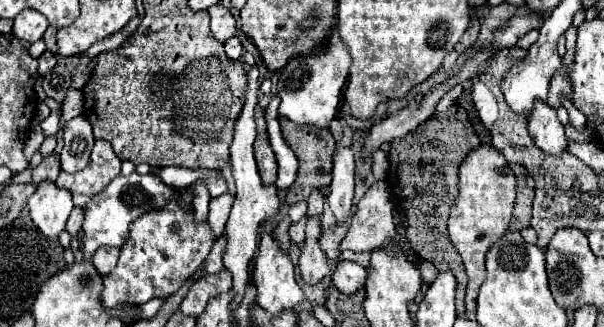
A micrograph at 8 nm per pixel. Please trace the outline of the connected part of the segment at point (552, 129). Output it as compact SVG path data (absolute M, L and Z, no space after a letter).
M534 102L534 112L528 120L528 132L534 144L550 156L562 156L568 146L564 126L560 124L556 110L544 102Z

